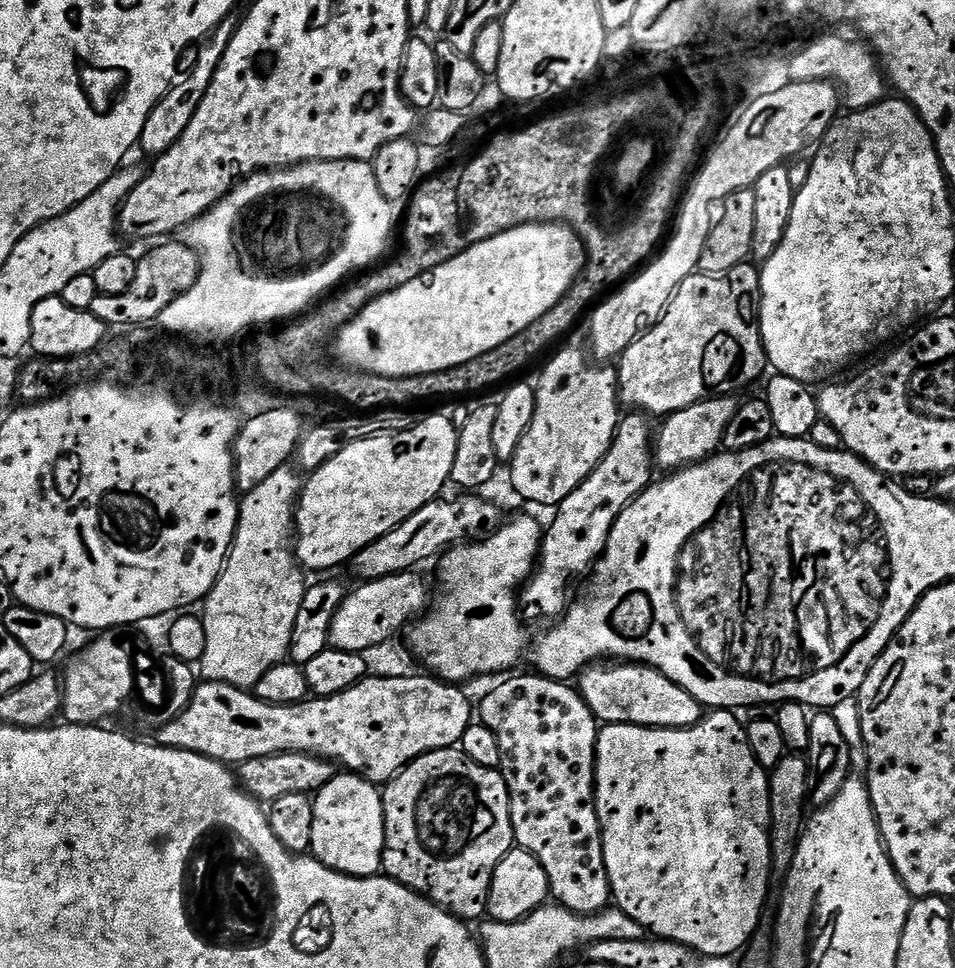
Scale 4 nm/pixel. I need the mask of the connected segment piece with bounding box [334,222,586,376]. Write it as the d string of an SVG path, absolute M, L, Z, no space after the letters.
M563 222L523 224L506 230L489 240L469 243L463 252L433 272L414 278L414 282L397 283L386 294L371 300L356 317L335 333L336 356L343 367L379 376L425 376L450 370L478 358L526 326L538 322L580 279L586 263L586 249L580 233Z

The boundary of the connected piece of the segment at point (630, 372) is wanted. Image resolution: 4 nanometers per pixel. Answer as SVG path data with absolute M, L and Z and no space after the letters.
M752 262L734 266L729 272L713 274L697 271L686 278L686 282L682 282L672 295L672 301L661 314L659 322L641 332L638 339L618 357L621 405L628 410L667 418L678 410L714 396L736 394L739 388L754 383L766 369L758 319L759 298L760 268Z

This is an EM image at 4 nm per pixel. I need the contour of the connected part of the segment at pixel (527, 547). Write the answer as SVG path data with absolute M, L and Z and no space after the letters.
M516 516L512 521L501 523L500 527L492 533L491 536L485 536L484 539L475 542L461 542L448 549L439 557L440 563L440 597L435 597L434 603L429 607L423 616L419 617L407 629L406 644L411 649L412 655L422 665L425 664L427 671L431 675L449 682L467 682L477 676L490 675L492 673L508 674L513 671L512 668L524 656L524 651L528 648L528 632L525 621L522 619L521 613L518 611L518 593L521 591L522 585L531 577L534 569L538 564L540 555L540 542L542 539L542 524L535 520L532 516Z

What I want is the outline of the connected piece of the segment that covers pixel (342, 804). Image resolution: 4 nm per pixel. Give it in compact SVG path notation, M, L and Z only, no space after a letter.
M338 774L315 793L311 855L327 868L347 876L374 876L384 867L384 797L381 789L359 774Z

